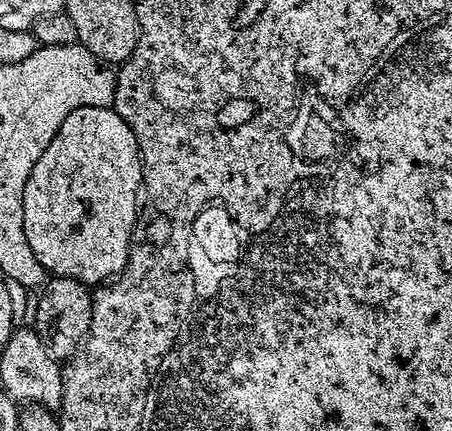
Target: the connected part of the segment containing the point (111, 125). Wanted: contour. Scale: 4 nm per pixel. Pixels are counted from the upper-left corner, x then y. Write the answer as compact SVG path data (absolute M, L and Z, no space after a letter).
M83 106L70 112L70 116L66 116L66 120L62 120L62 128L58 128L54 140L50 140L50 148L46 148L46 152L42 152L42 156L38 156L38 164L34 164L34 168L30 172L30 180L26 180L26 188L22 196L22 228L26 228L26 244L30 244L34 256L38 256L38 264L42 264L49 275L57 278L73 278L79 282L85 282L90 288L99 287L101 284L115 279L128 262L128 245L132 239L132 225L136 223L138 191L141 186L140 149L136 143L134 132L126 124L126 120L122 120L122 116L118 116L115 109L107 106Z

